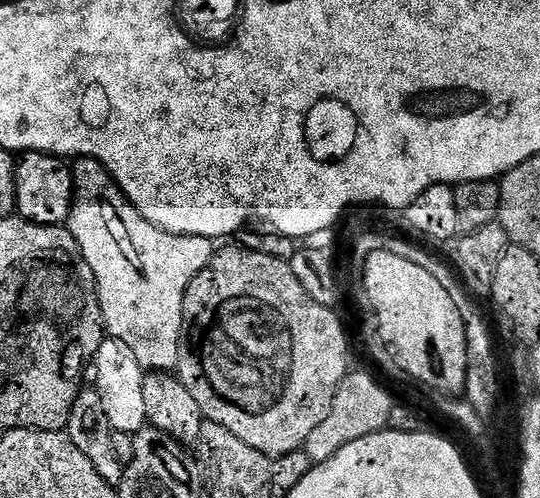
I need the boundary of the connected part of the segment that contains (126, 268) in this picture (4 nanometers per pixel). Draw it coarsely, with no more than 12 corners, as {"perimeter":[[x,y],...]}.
{"perimeter":[[95,158],[69,229],[106,333],[174,371],[216,239],[149,224]]}

